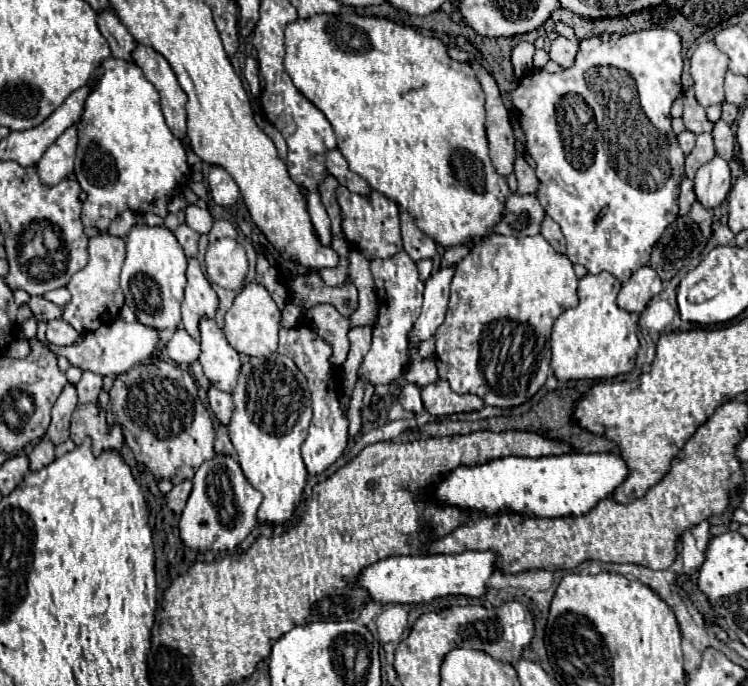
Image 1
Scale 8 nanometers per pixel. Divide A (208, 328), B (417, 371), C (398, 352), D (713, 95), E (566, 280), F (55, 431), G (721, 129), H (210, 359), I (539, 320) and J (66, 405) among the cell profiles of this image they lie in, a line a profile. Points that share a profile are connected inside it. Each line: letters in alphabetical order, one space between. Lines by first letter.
A H
B
C
D
E I
F J
G

